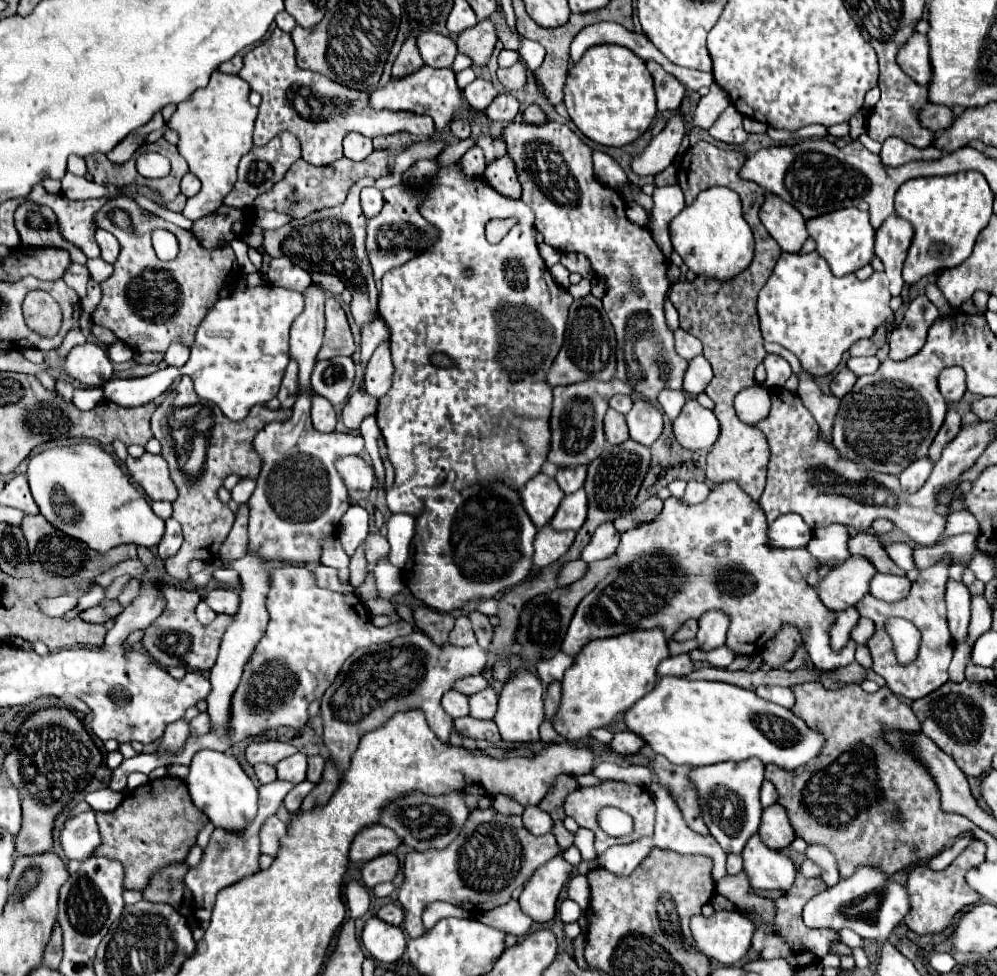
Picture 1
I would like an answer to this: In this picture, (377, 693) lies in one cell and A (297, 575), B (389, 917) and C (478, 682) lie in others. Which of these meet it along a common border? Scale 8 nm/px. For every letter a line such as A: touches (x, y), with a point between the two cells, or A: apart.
A: touches (354, 651)
B: apart
C: touches (466, 676)

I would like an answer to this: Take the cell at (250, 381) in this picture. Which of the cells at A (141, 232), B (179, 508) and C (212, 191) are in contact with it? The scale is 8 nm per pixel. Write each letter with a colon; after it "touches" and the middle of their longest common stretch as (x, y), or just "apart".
A: touches (202, 320)
B: touches (217, 404)
C: apart

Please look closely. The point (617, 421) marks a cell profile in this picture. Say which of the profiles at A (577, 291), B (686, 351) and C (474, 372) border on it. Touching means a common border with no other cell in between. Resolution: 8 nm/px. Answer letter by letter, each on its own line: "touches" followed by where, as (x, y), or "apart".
A: apart
B: apart
C: apart

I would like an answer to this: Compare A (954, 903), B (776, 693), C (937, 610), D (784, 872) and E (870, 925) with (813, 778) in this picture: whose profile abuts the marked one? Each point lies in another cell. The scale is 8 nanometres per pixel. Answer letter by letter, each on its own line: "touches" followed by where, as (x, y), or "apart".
A: touches (913, 865)
B: touches (793, 698)
C: touches (896, 695)
D: apart
E: touches (869, 865)

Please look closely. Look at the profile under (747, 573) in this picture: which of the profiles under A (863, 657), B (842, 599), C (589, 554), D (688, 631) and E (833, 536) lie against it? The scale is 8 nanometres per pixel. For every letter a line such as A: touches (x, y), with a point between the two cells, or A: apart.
A: touches (854, 653)
B: touches (822, 601)
C: touches (618, 542)
D: touches (682, 624)
E: touches (813, 556)

